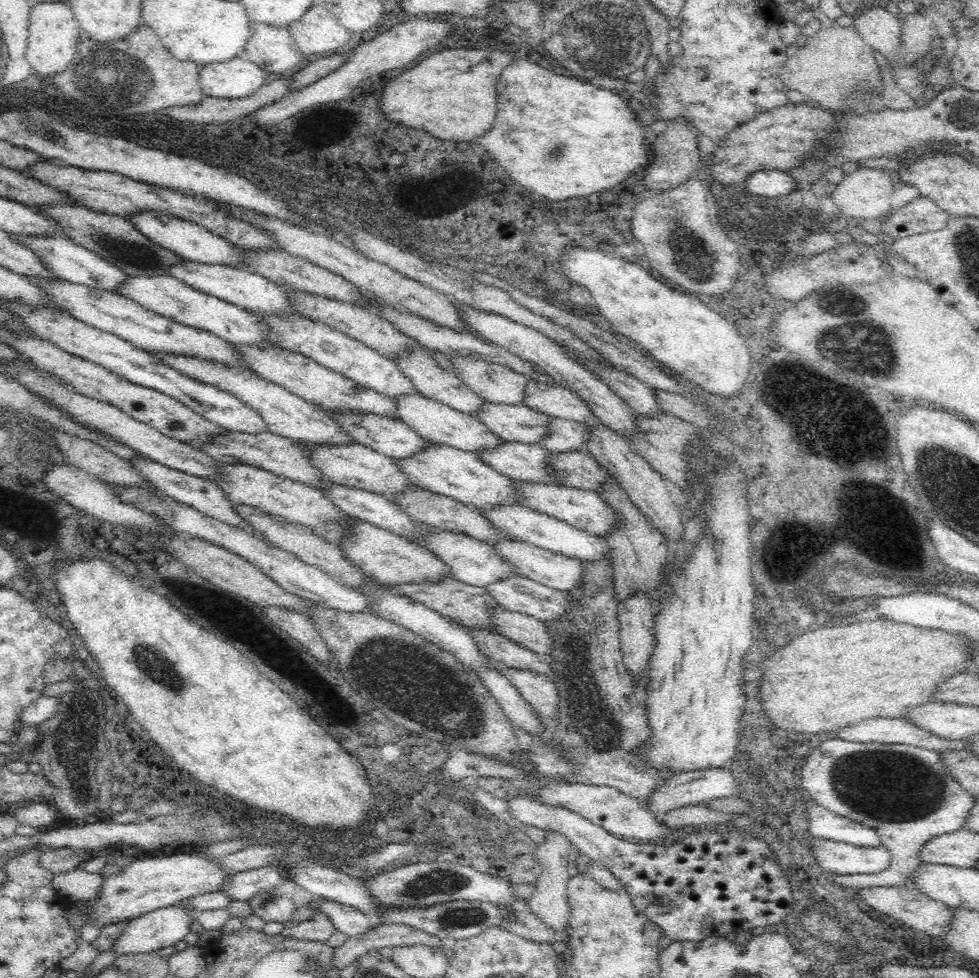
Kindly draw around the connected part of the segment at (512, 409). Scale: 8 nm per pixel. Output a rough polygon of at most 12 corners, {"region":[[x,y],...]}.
{"region":[[486,402],[476,417],[505,442],[538,444],[552,418]]}

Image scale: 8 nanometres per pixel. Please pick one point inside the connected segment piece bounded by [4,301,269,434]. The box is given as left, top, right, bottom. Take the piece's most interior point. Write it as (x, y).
(141, 367)

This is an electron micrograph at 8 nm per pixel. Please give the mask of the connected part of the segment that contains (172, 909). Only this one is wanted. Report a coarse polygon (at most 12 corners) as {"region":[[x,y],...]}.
{"region":[[185,903],[130,920],[117,955],[155,953],[192,932]]}

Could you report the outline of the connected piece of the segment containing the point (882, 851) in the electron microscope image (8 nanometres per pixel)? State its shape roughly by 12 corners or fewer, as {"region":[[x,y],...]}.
{"region":[[814,837],[820,868],[877,875],[891,863],[884,845],[866,848]]}

